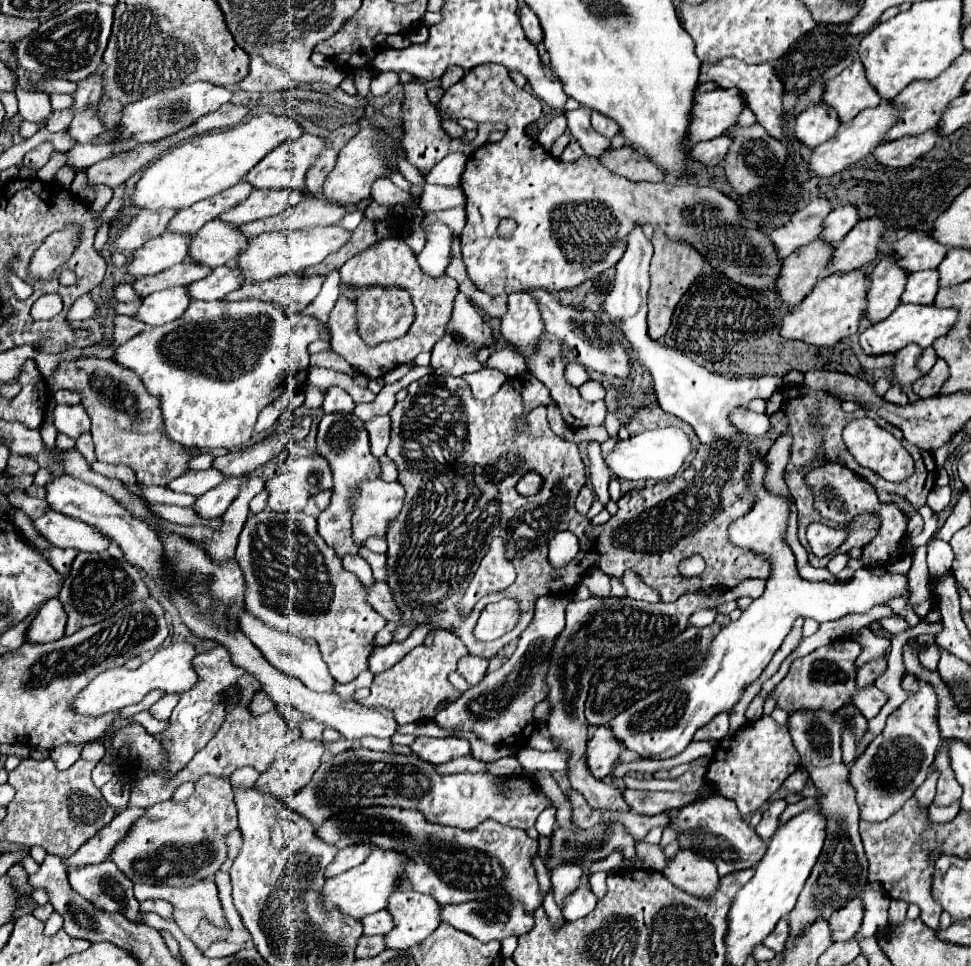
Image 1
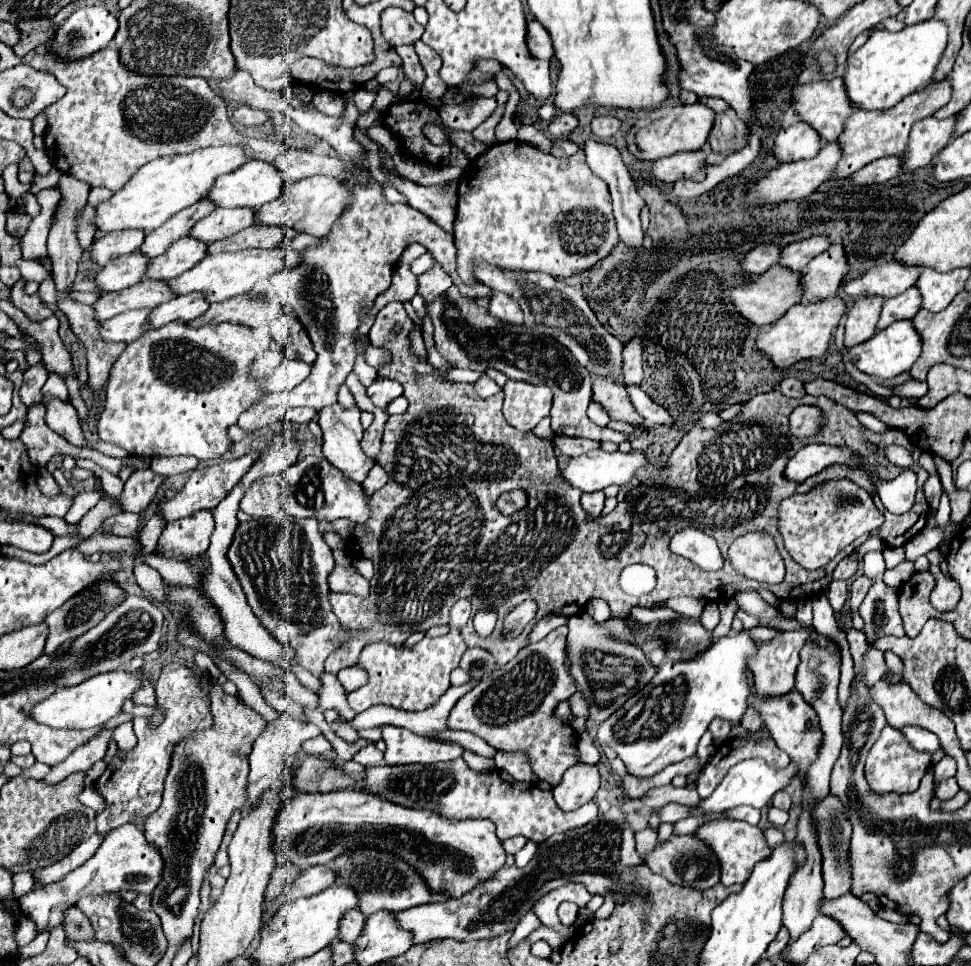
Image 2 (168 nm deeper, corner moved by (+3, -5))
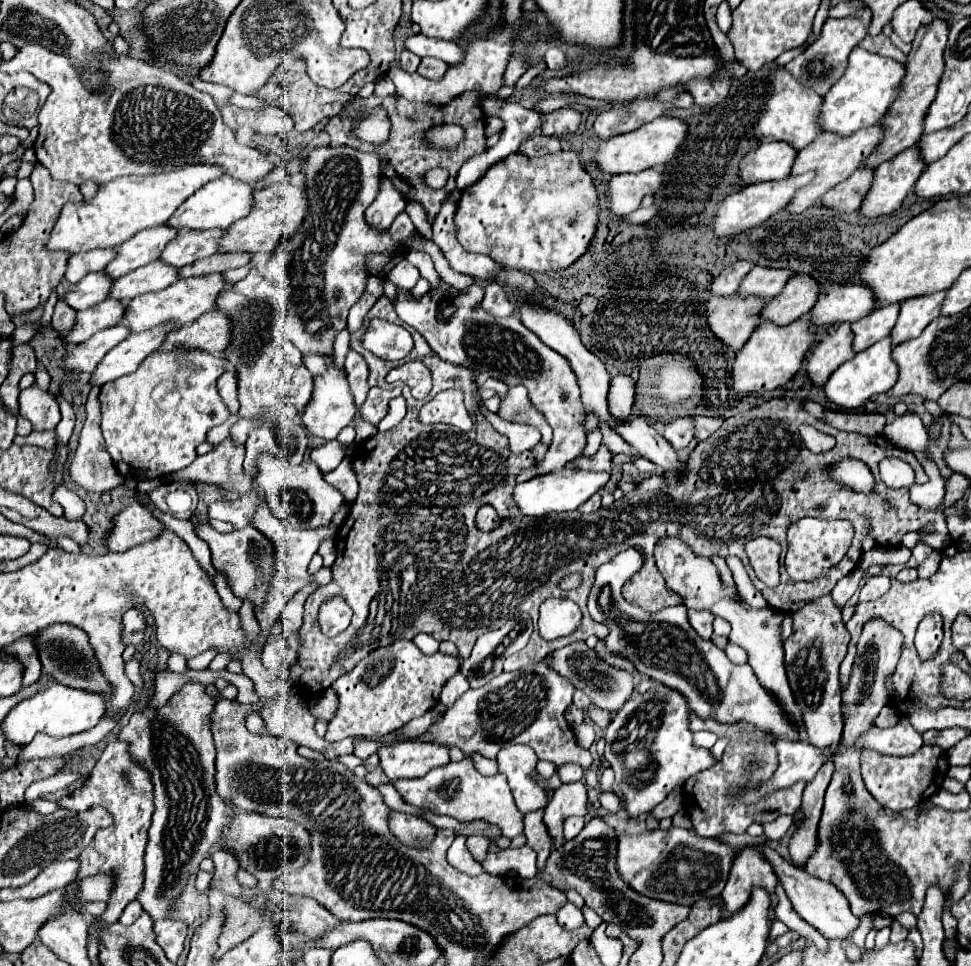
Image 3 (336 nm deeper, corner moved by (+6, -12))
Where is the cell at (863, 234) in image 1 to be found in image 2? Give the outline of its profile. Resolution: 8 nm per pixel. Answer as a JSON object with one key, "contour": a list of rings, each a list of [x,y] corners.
{"contour":[[[833,244],[829,250],[813,258],[803,274],[803,302],[823,300],[835,296],[843,278],[849,274],[849,264],[841,244]]]}

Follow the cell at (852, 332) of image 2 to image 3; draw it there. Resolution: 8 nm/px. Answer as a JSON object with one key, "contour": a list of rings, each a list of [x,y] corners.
{"contour":[[[842,323],[834,335],[822,337],[806,357],[808,379],[812,381],[812,385],[822,387],[830,377],[830,371],[836,371],[836,367],[850,357],[854,357],[852,331],[850,323]]]}

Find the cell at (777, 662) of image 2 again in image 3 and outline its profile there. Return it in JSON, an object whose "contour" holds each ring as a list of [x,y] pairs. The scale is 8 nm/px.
{"contour":[[[728,643],[724,651],[726,651],[726,655],[728,655],[734,663],[738,663],[738,665],[746,663],[746,657],[748,657],[748,655],[746,655],[746,651],[744,651],[742,647],[738,647],[738,645],[734,645],[734,643]]]}

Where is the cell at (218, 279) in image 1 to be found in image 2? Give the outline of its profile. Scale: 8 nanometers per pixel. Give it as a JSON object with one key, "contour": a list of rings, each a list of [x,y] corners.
{"contour":[[[191,292],[189,296],[177,296],[161,306],[157,306],[149,318],[149,330],[153,328],[161,328],[163,324],[171,322],[171,320],[195,320],[197,316],[203,316],[209,308],[207,300],[201,300],[201,296],[197,296],[197,292]]]}

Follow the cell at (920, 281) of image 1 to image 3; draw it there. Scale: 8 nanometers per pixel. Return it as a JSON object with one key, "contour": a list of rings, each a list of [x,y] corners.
{"contour":[[[886,305],[866,317],[862,317],[860,321],[852,323],[852,333],[854,333],[854,341],[852,341],[852,351],[864,351],[866,347],[874,345],[878,339],[884,339],[890,335],[896,319],[898,319],[898,309],[900,305]]]}

